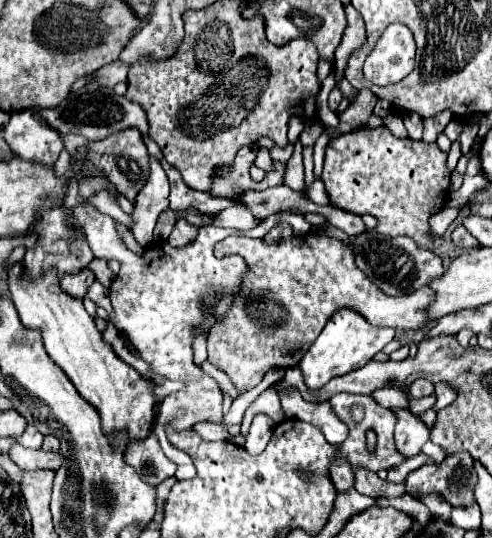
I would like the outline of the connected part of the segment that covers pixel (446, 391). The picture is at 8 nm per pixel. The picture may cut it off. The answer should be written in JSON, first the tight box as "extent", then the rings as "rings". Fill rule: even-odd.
{"extent":[432,382,457,412],"rings":[[[438,382],[434,386],[437,401],[432,409],[435,412],[438,412],[442,408],[452,403],[452,401],[455,400],[457,393],[454,391],[454,389],[452,389],[448,384],[444,382]]]}

